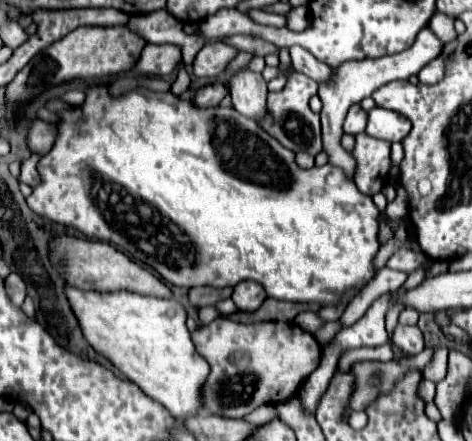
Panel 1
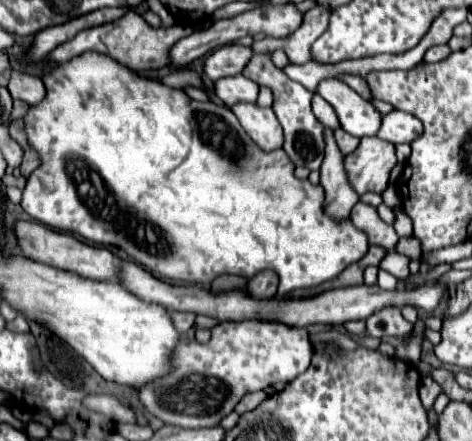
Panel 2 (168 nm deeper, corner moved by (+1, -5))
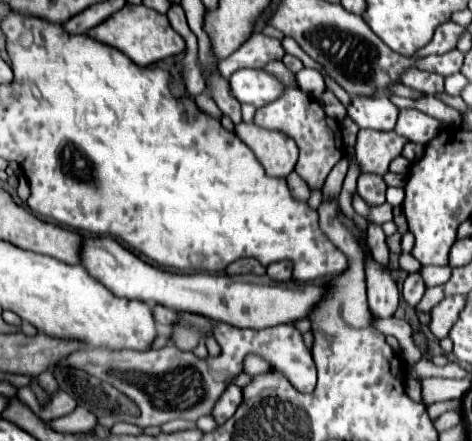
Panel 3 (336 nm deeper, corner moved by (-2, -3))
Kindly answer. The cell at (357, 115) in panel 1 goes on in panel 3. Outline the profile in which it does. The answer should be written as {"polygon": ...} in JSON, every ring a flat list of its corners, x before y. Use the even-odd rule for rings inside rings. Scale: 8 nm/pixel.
{"polygon":[[356,96,348,106,348,116,360,128,372,128,372,130,394,130,398,112,400,110,386,96,376,98]]}

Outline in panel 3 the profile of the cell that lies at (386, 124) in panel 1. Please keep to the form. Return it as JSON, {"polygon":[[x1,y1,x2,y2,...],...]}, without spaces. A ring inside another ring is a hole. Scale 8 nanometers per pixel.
{"polygon":[[400,110,400,118,396,124,396,132,410,142,428,144,438,130,442,128,442,122,420,112,420,110]]}

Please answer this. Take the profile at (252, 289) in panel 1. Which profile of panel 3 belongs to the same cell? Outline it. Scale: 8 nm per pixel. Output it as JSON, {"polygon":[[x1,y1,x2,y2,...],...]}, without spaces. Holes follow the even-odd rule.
{"polygon":[[280,260,280,262,270,264,268,266,268,276,272,280,278,280,278,282,290,280,292,278,292,262,290,260]]}

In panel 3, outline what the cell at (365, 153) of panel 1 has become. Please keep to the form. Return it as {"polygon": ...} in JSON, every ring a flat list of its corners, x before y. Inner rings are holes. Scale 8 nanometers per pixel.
{"polygon":[[360,130,356,140,356,160,362,172,386,174,388,164,400,156,408,140,396,132,378,132,378,130]]}

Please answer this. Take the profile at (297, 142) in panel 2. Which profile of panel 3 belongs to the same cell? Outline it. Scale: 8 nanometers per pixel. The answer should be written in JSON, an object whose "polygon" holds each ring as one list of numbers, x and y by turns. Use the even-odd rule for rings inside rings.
{"polygon":[[272,62,272,64,266,66,266,70,272,70,278,78,282,78,286,82,288,90,278,100,274,100,274,102,262,106,260,110,256,110,254,124,260,126,260,128,268,128,268,130,280,130,280,132,284,132,286,136,290,136,296,142,296,146,300,150,300,158,298,158,298,164,296,164,296,172,308,184,310,190,318,190,318,188,322,188,322,184,324,184,326,176,330,174,330,170,344,156,344,144,342,144,340,126,326,116,326,112,324,112,324,108,320,106,318,100,308,98,296,86,294,74,288,72,282,62]]}

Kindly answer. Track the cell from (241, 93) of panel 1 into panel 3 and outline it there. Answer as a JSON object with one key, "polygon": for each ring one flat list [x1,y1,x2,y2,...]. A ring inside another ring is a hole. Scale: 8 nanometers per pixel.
{"polygon":[[244,122,236,126,236,134,250,146,268,176,286,178,294,170,298,162,298,148,292,138,282,132,268,132,266,128,256,128,254,124]]}

